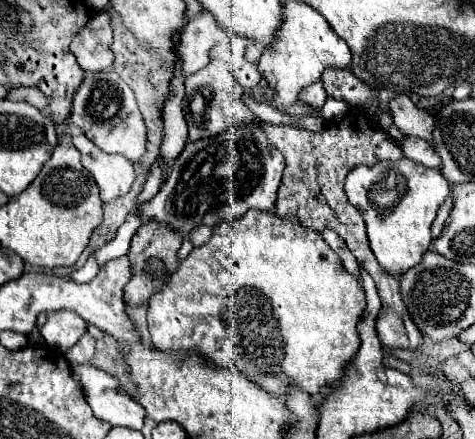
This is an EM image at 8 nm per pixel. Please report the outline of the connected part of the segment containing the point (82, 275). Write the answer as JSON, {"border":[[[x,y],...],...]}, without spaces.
{"border":[[[90,254],[90,258],[86,260],[86,264],[84,264],[82,268],[74,270],[74,272],[70,274],[70,278],[72,278],[72,280],[76,280],[78,283],[87,283],[92,280],[97,273],[98,264],[96,262],[96,256],[94,256],[94,254]]]}

